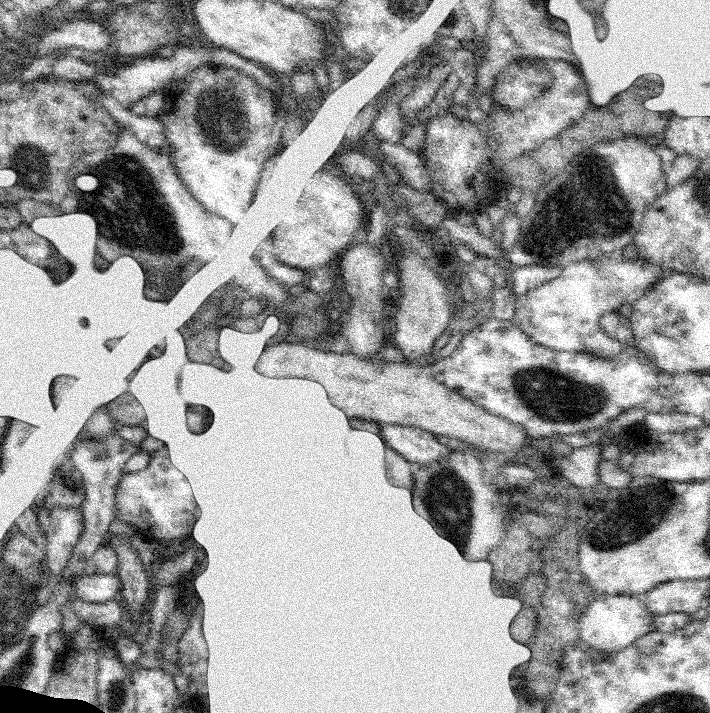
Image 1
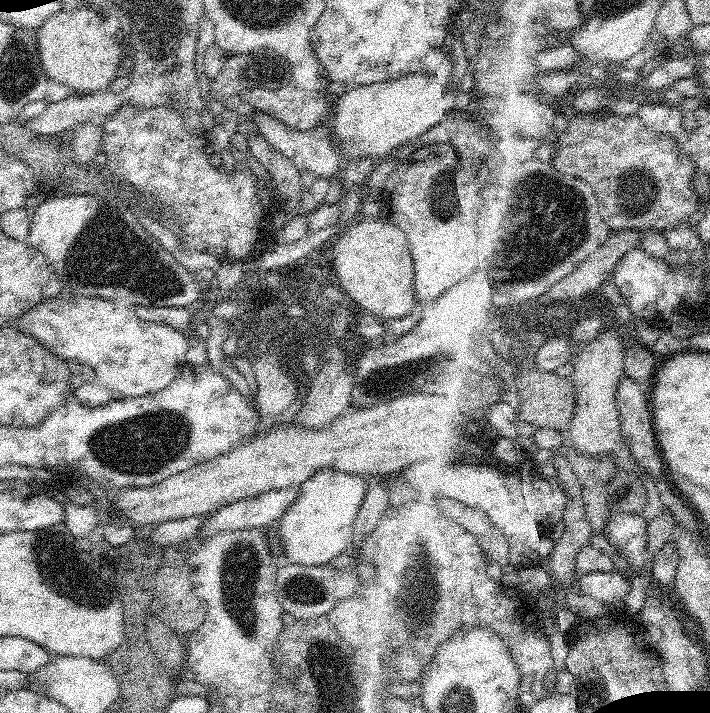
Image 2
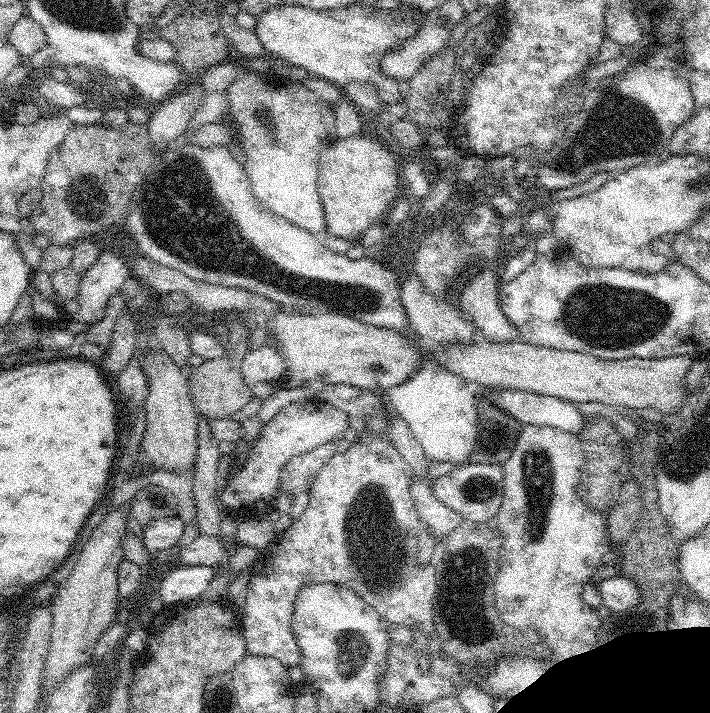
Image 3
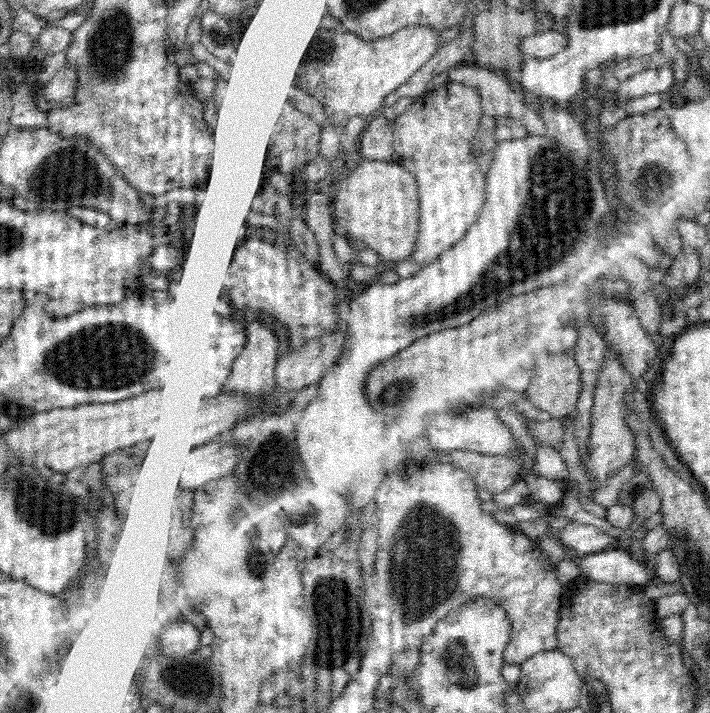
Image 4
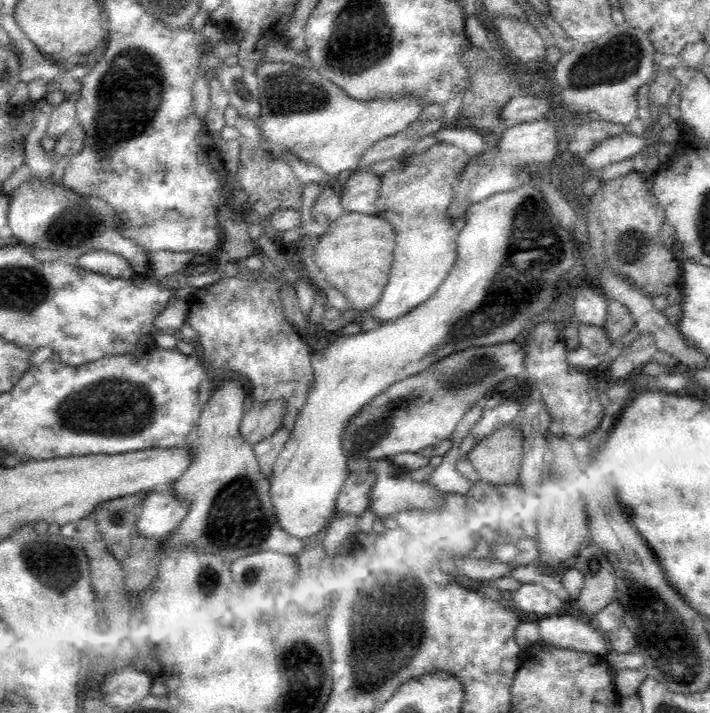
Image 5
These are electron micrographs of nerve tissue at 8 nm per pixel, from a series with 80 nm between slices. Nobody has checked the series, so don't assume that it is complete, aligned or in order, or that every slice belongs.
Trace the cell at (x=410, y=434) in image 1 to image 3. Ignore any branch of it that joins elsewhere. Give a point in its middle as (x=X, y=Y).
(x=528, y=408)

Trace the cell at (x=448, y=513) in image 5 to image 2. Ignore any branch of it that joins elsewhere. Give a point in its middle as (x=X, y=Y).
(x=493, y=540)

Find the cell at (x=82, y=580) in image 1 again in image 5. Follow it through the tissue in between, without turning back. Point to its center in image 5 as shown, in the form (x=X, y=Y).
(x=569, y=633)

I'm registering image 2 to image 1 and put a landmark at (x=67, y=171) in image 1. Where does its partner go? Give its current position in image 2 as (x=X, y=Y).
(x=598, y=195)

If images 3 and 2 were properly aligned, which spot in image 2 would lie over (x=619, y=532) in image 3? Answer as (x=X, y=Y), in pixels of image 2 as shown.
(x=169, y=655)

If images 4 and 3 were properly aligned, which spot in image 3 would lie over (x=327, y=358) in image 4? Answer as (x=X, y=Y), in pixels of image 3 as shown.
(x=429, y=328)

